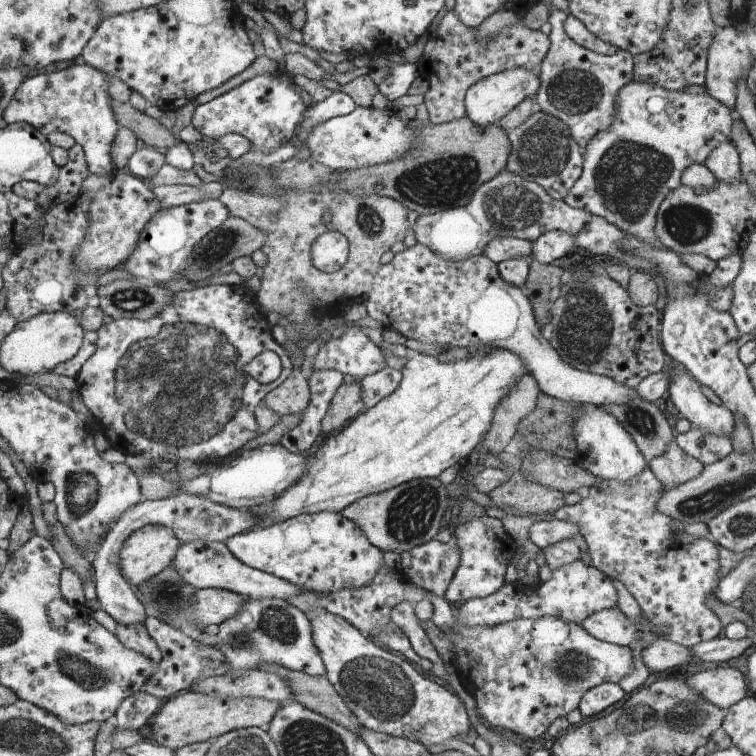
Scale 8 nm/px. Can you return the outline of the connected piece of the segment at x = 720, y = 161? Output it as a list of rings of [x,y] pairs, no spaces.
[[[730,140],[716,145],[704,164],[718,182],[738,183],[742,179],[739,151]]]

